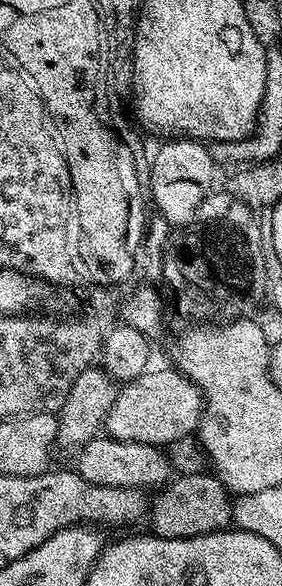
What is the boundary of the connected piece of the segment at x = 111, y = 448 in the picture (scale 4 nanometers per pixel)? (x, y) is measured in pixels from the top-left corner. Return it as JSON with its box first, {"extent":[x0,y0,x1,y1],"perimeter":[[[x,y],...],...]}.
{"extent":[74,435,169,491],"perimeter":[[[97,435],[91,441],[79,446],[80,458],[74,464],[75,472],[98,487],[122,487],[126,491],[141,488],[151,490],[151,485],[160,487],[169,480],[168,454],[161,446],[119,441],[107,435]]]}

